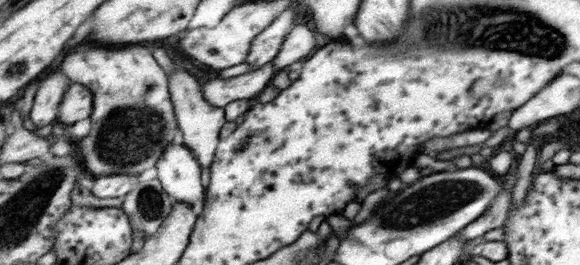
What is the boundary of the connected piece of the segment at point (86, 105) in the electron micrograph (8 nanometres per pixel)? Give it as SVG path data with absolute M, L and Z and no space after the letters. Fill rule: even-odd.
M71 83L62 104L60 104L58 121L67 128L77 121L90 118L94 108L95 98L92 91L84 85Z

